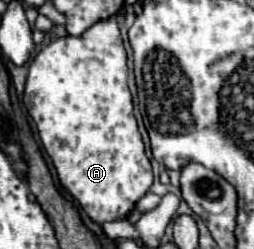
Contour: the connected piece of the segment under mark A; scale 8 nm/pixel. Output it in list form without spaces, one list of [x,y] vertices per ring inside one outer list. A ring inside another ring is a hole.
[[[114,16],[94,24],[78,38],[66,36],[48,42],[30,62],[24,106],[38,126],[42,144],[56,166],[62,186],[80,202],[94,222],[104,224],[124,218],[152,186],[152,166],[144,154],[144,142],[132,112],[126,50]]]

